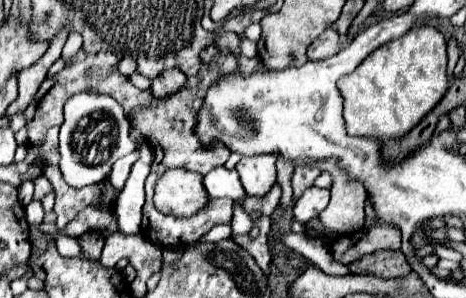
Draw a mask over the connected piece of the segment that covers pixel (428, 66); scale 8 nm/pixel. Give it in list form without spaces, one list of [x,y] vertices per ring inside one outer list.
[[[428,25],[414,27],[400,39],[394,39],[382,47],[378,47],[374,53],[370,53],[360,67],[344,75],[338,81],[342,99],[344,99],[344,121],[346,121],[346,131],[348,135],[356,137],[370,137],[376,141],[390,141],[390,139],[400,139],[406,135],[406,131],[412,131],[444,97],[444,93],[450,87],[450,77],[448,77],[448,57],[446,57],[446,41],[444,35]]]

